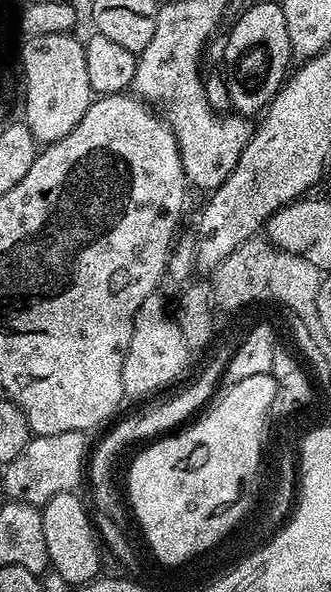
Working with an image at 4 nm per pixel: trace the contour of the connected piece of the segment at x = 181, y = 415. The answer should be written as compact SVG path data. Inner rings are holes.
M221 362L218 363L212 363L210 364L204 372L201 373L200 377L188 388L186 388L184 391L176 394L174 397L162 401L158 404L156 404L154 407L150 408L148 411L140 414L140 415L134 415L132 417L128 417L124 420L122 420L98 445L93 448L91 457L88 461L88 481L91 481L96 493L94 495L94 503L96 505L96 511L95 507L92 513L93 516L93 524L95 525L99 538L101 539L101 542L106 546L107 552L109 551L120 561L121 565L130 570L127 572L135 572L134 570L138 565L138 559L134 553L134 549L126 535L126 531L124 529L124 511L126 515L126 509L120 494L119 495L113 491L113 483L112 483L112 473L114 471L114 465L116 463L116 459L118 455L128 446L138 442L142 441L141 443L153 440L154 438L157 438L158 436L161 436L162 434L171 432L172 430L175 430L178 426L181 426L184 422L187 422L186 420L192 413L197 414L212 398L212 396L215 394L215 391L217 390L217 387L219 386L219 379L221 377L221 374L223 372L223 364Z

